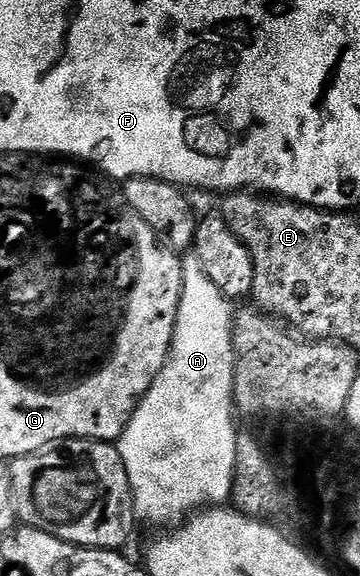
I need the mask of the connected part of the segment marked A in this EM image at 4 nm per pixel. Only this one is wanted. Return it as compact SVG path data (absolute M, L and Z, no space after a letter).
M184 254L182 261L183 292L181 305L177 309L171 354L163 366L163 373L147 390L147 398L140 401L138 412L132 417L131 423L125 425L121 436L123 464L125 473L131 479L131 495L137 504L138 518L148 519L163 527L159 529L170 528L171 519L182 520L188 513L198 512L204 505L226 504L231 483L235 480L237 430L235 419L231 416L235 398L236 360L231 336L231 326L235 320L233 303L225 298L217 285L213 285L213 281L209 281L205 265L201 265L195 254Z

